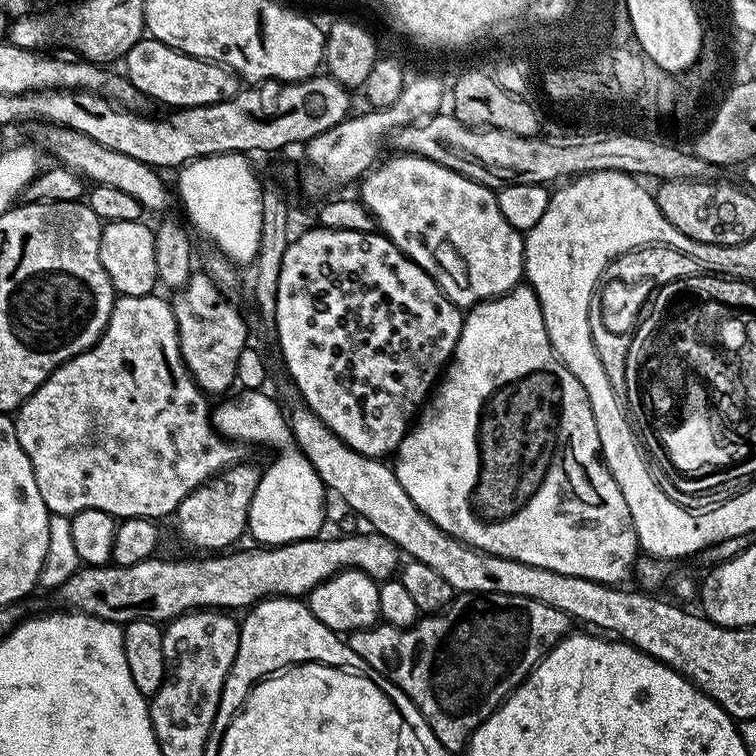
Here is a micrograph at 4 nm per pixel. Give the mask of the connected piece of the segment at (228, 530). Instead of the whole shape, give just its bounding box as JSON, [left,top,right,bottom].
[174,462,261,554]

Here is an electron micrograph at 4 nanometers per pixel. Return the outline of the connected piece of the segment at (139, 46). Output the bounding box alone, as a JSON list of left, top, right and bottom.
[122,38,242,110]

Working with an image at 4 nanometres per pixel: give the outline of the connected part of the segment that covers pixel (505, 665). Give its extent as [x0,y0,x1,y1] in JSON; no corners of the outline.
[346,592,570,754]

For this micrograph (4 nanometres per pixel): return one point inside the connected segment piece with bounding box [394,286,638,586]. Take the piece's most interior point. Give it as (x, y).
(506, 459)

